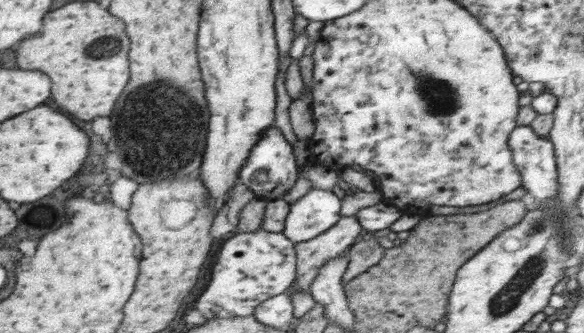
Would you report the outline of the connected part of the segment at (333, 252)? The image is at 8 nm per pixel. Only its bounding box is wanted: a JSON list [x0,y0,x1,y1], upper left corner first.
[292,215,363,292]

